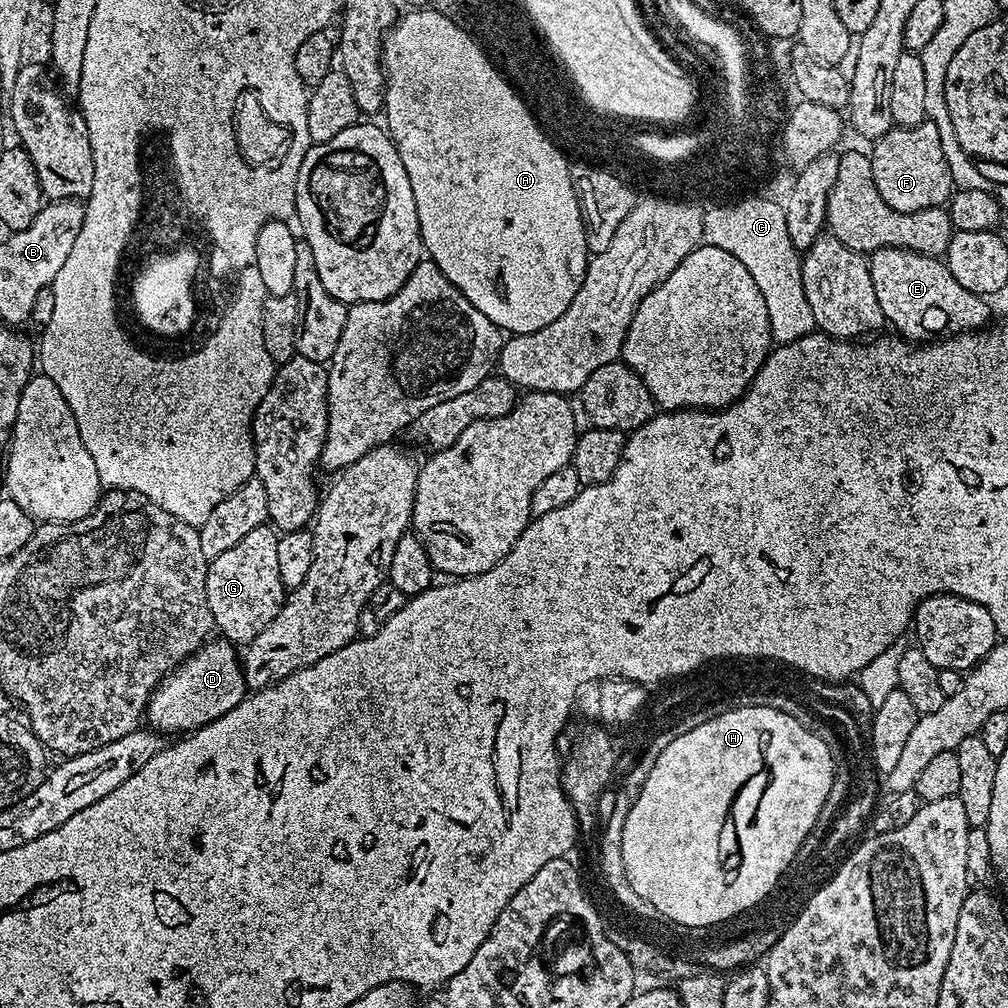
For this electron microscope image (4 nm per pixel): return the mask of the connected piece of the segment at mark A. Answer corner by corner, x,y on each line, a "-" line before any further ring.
408,10
401,15
391,32
384,38
382,59
386,69
386,89
382,116
388,119
386,131
396,143
398,154
402,158
402,166
406,166
406,174
410,174
410,186
414,190
414,206
418,206
418,222
420,223
420,239
424,241
424,252
438,266
458,290
490,322
494,322
505,333
521,336
542,330
554,322
554,318
562,318
566,314
566,306
574,302
574,294
584,281
588,269
590,253
586,242
584,214
580,206
580,197
572,184
570,160
558,147
557,141
550,138
542,127
541,121
534,115
533,109
526,105
525,97
506,79
490,59
489,53
479,44
476,45
454,21
448,16
433,10

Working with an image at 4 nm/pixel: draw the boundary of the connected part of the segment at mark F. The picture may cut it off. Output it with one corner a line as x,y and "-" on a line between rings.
929,122
913,128
894,126
871,148
874,186
878,186
878,194
882,194
886,206
894,206
894,210
903,212
917,212
939,208
952,199
954,187
936,126

